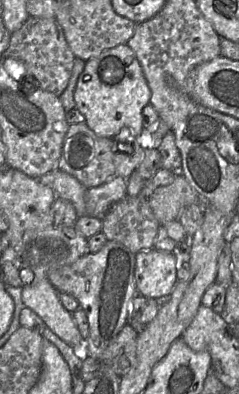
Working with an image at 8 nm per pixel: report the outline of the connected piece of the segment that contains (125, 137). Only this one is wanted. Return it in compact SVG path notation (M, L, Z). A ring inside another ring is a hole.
M123 127L120 132L113 138L116 143L116 146L114 147L114 163L116 168L116 175L127 180L142 162L145 150L139 144L138 137L136 137L132 130L128 127Z

